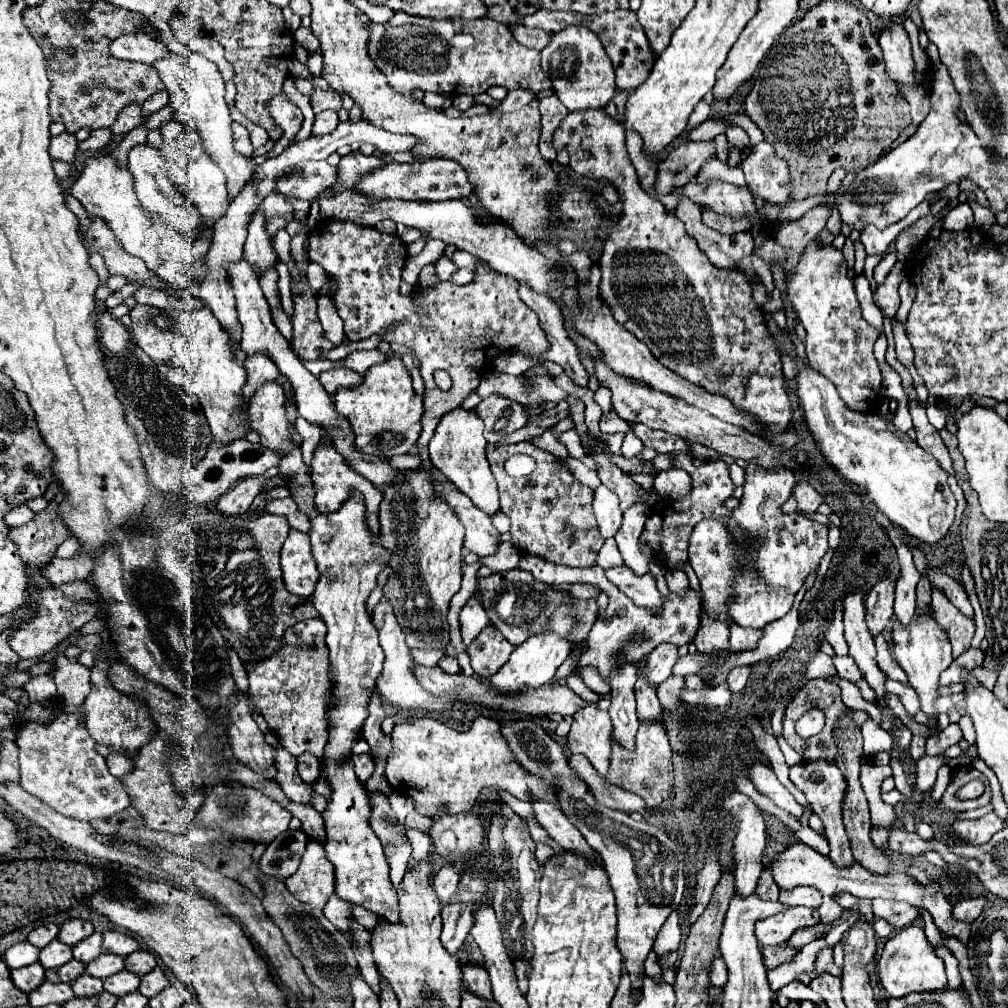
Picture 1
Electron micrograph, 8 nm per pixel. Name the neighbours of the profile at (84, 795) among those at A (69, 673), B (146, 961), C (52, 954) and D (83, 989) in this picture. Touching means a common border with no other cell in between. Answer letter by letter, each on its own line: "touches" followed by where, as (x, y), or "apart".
A: touches (68, 703)
B: apart
C: apart
D: apart

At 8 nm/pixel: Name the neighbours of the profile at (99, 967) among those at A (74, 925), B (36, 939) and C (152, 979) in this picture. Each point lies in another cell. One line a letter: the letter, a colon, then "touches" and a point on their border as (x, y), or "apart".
A: apart
B: apart
C: apart

